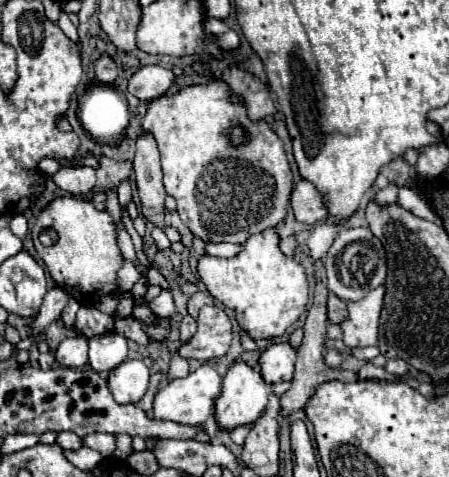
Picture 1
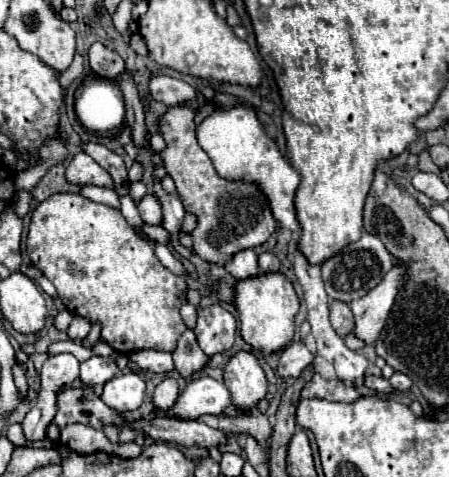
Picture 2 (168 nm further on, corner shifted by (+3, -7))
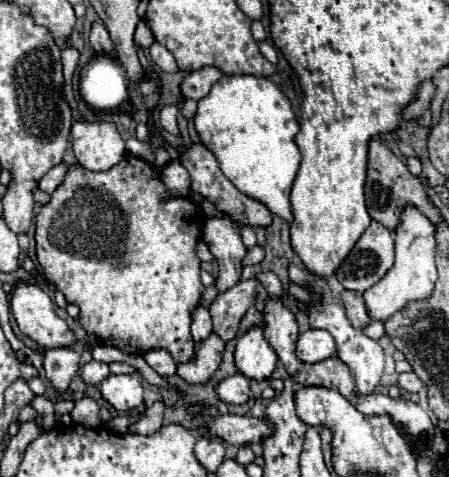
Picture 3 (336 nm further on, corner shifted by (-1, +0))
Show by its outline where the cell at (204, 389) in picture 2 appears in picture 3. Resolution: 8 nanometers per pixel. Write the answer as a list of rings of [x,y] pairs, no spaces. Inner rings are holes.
[[[242,373],[226,377],[216,385],[216,395],[230,405],[246,403],[250,397],[250,381]]]

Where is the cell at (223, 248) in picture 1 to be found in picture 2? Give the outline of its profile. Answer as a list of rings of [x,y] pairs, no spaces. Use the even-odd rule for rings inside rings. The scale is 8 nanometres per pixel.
[[[254,250],[238,252],[232,258],[232,262],[228,262],[224,268],[238,280],[246,280],[246,278],[254,278],[262,274],[262,270],[258,268],[258,254]]]

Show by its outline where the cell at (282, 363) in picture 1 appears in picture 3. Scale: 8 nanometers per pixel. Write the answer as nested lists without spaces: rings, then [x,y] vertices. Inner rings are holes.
[[[308,329],[306,333],[300,335],[296,343],[296,357],[302,363],[318,363],[328,357],[332,357],[336,351],[334,339],[328,331],[320,329]]]

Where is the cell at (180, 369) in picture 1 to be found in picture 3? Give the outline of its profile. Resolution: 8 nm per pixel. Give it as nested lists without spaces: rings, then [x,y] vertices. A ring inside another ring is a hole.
[[[156,401],[152,407],[148,407],[144,411],[142,421],[138,421],[136,425],[130,427],[130,433],[136,433],[136,435],[154,435],[162,427],[162,413],[164,413],[164,409],[166,409],[164,401]]]

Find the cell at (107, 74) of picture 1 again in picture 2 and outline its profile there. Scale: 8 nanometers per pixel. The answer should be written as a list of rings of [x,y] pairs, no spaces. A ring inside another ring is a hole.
[[[94,42],[88,50],[88,58],[90,58],[90,66],[92,70],[102,76],[102,78],[118,78],[122,72],[124,72],[124,60],[118,52],[114,50],[108,50],[104,44],[100,42]]]

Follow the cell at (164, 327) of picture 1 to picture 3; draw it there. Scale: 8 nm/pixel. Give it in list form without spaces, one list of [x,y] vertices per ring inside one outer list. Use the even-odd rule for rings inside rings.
[[[124,155],[124,159],[118,165],[114,165],[108,171],[102,171],[102,173],[82,169],[80,165],[70,167],[62,185],[50,197],[52,199],[46,205],[42,205],[40,213],[36,215],[36,253],[38,253],[38,261],[44,269],[44,275],[56,283],[58,291],[64,293],[66,301],[80,307],[80,325],[86,329],[86,333],[96,335],[104,345],[118,347],[124,353],[140,353],[142,355],[150,349],[164,347],[172,353],[176,363],[188,361],[194,355],[194,339],[190,335],[190,321],[192,321],[190,313],[200,303],[200,295],[204,291],[204,285],[200,283],[200,259],[194,253],[194,247],[200,241],[202,225],[204,225],[204,219],[206,219],[202,215],[202,209],[188,199],[172,199],[166,193],[158,171],[152,165],[148,165],[142,159],[132,157],[132,155]]]

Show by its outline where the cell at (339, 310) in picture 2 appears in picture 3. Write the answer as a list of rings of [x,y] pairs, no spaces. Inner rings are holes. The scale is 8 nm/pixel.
[[[342,291],[342,301],[344,301],[344,307],[346,307],[346,317],[348,321],[352,323],[352,327],[356,329],[364,329],[368,323],[370,323],[370,315],[366,311],[366,305],[362,301],[362,295],[360,293],[354,293],[354,291]]]

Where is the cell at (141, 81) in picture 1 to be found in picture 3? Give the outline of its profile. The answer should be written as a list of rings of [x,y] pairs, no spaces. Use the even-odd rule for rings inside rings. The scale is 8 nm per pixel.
[[[202,67],[200,71],[192,71],[186,75],[186,79],[182,79],[180,83],[180,91],[184,93],[186,99],[194,99],[200,101],[210,93],[210,87],[222,77],[222,73],[214,67]]]

